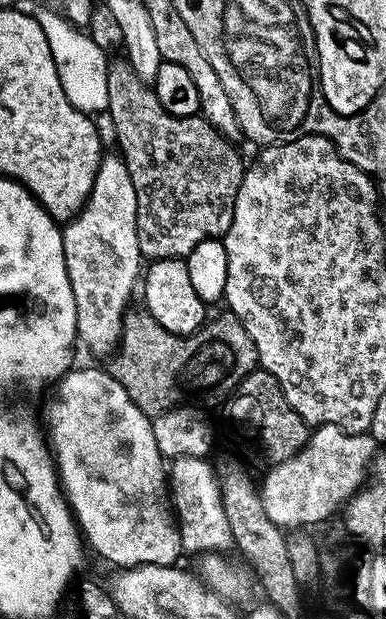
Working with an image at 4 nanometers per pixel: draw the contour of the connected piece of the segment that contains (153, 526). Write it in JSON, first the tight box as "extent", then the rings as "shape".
{"extent":[45,367,183,568],"shape":[[[104,367],[70,370],[56,381],[53,390],[45,412],[49,423],[47,443],[57,466],[61,490],[84,543],[121,568],[137,568],[141,564],[176,565],[180,561],[177,559],[183,556],[181,529],[167,495],[167,464],[155,446],[152,419],[127,398],[127,390]]]}

